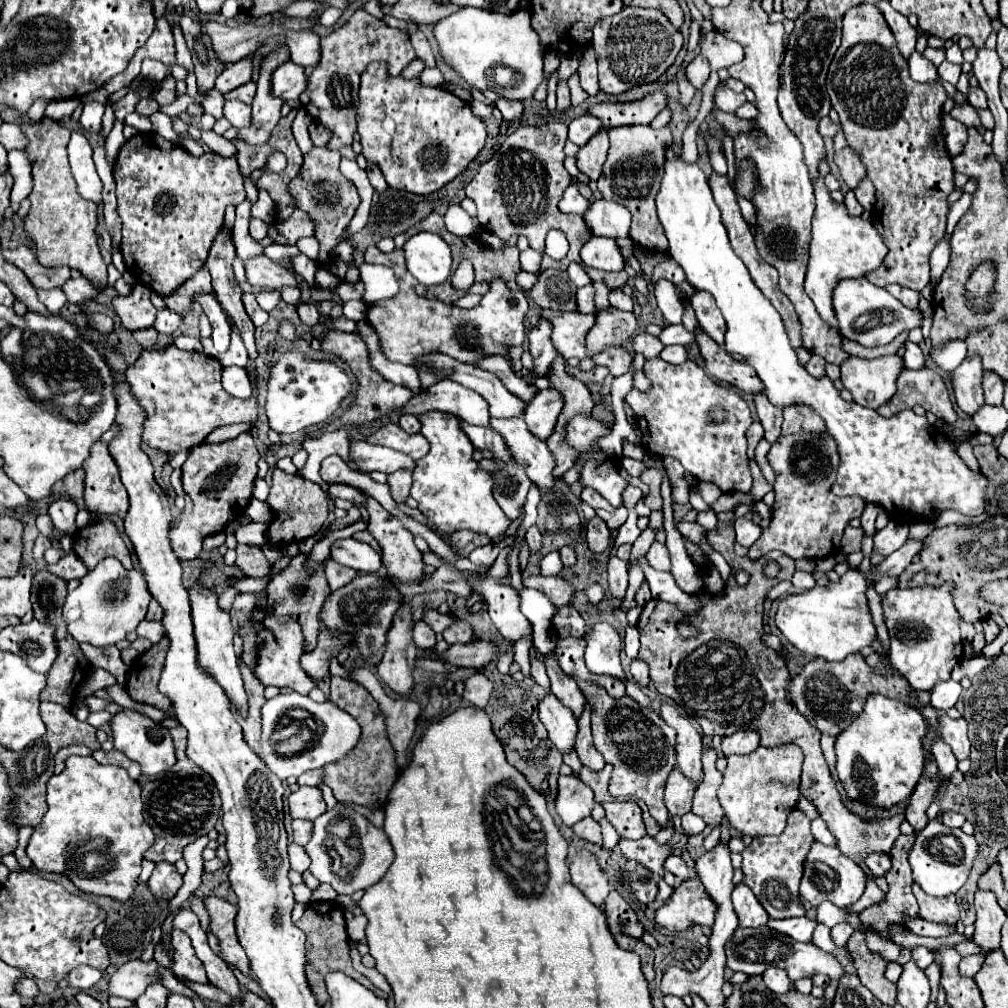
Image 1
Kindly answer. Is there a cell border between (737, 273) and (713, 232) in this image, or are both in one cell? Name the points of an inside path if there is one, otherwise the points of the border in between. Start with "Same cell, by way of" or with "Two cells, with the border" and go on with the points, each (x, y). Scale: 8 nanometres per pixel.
Same cell, by way of (717, 253)

